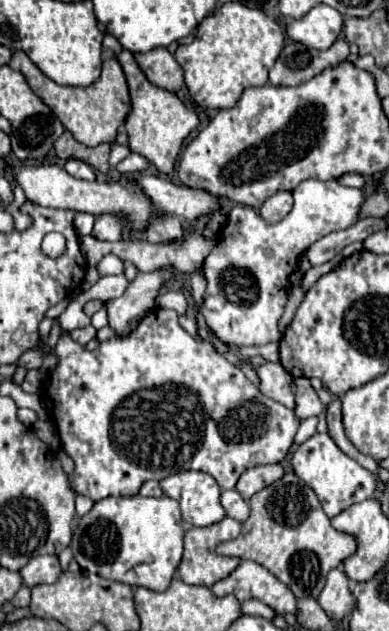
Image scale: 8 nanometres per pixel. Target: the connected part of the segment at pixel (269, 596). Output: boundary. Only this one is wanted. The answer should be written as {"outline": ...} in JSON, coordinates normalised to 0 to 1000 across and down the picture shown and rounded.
{"outline":[[[622,887],[617,897],[576,919],[555,922],[545,929],[545,938],[555,945],[602,941],[617,954],[658,948],[710,967],[715,973],[756,973],[761,970],[761,948],[730,922],[720,922],[704,910],[694,910],[679,897]]]}

